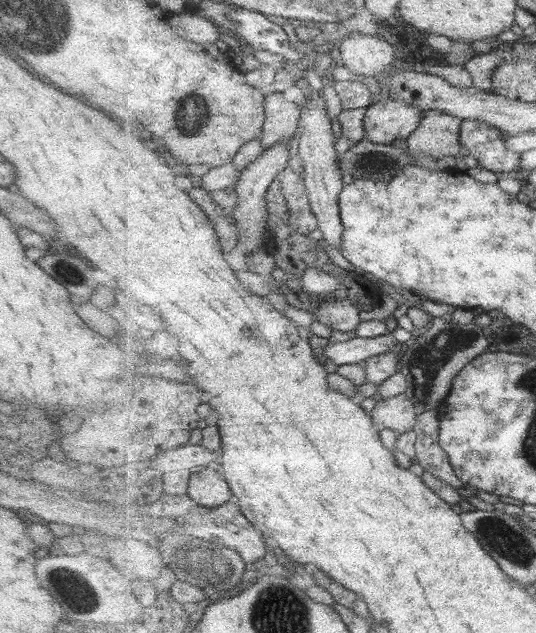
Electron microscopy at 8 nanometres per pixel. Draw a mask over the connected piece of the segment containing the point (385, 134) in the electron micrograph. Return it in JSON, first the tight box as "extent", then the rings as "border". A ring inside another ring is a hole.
{"extent":[364,96,421,145],"border":[[[388,96],[368,107],[364,118],[366,138],[375,144],[392,145],[395,140],[405,140],[420,125],[421,112],[409,102]]]}

